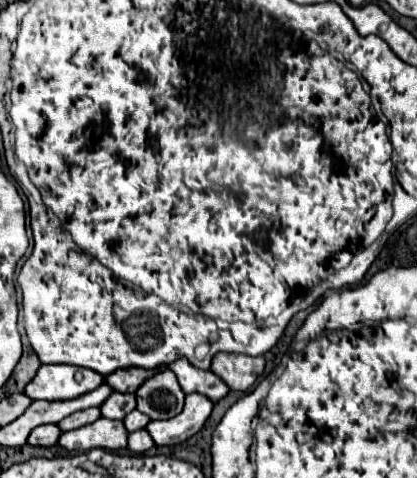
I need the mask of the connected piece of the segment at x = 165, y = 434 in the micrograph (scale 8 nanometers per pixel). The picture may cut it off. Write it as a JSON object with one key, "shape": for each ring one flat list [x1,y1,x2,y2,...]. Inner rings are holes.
{"shape":[[187,394,185,406,181,414,169,418,169,420,153,420,147,424,147,432,155,440,157,446,173,446,181,444,187,438,195,436,203,424,207,422,209,414,213,410,213,404,203,394]]}

